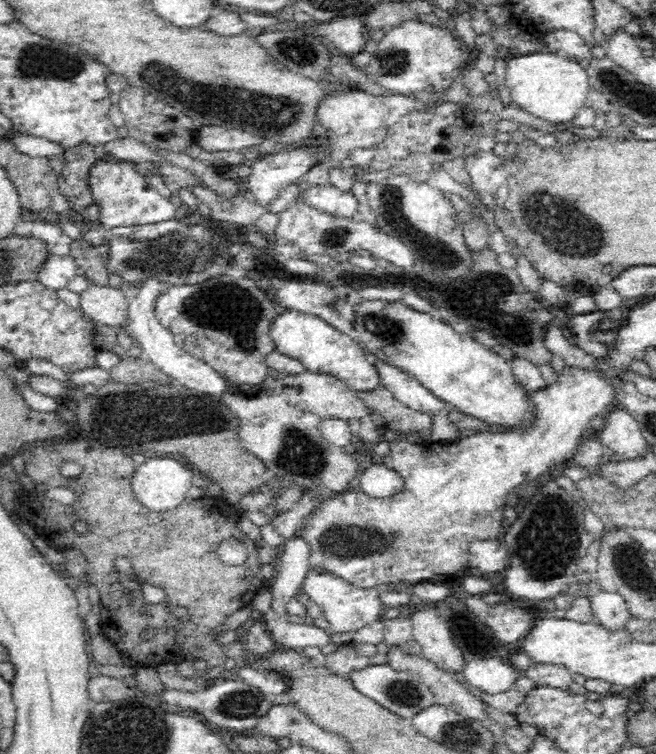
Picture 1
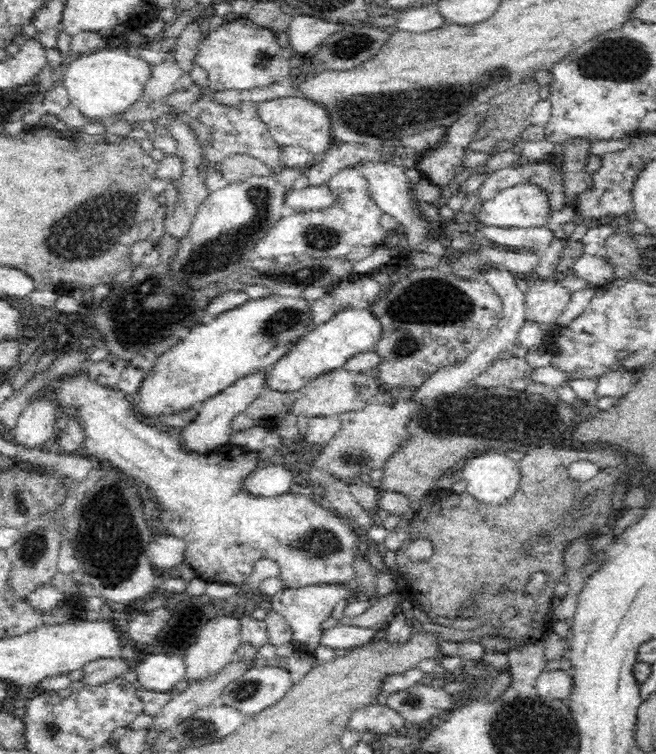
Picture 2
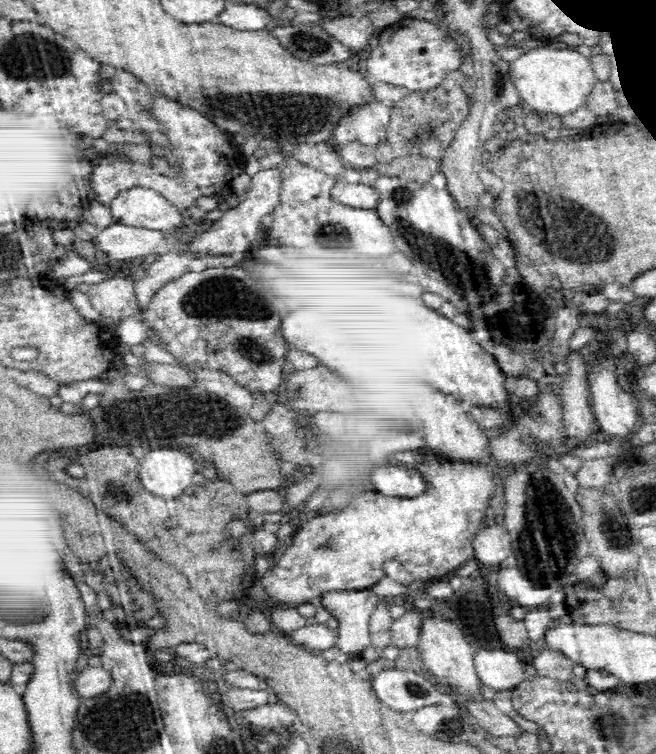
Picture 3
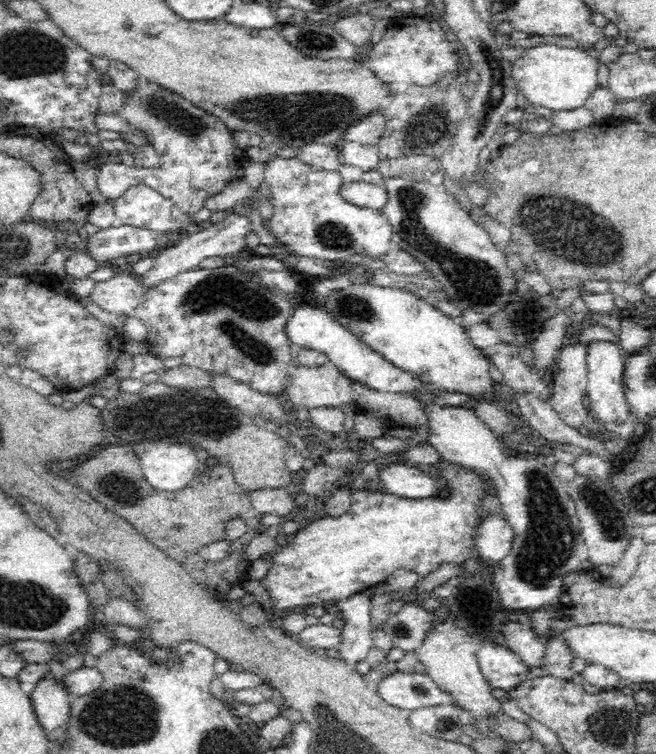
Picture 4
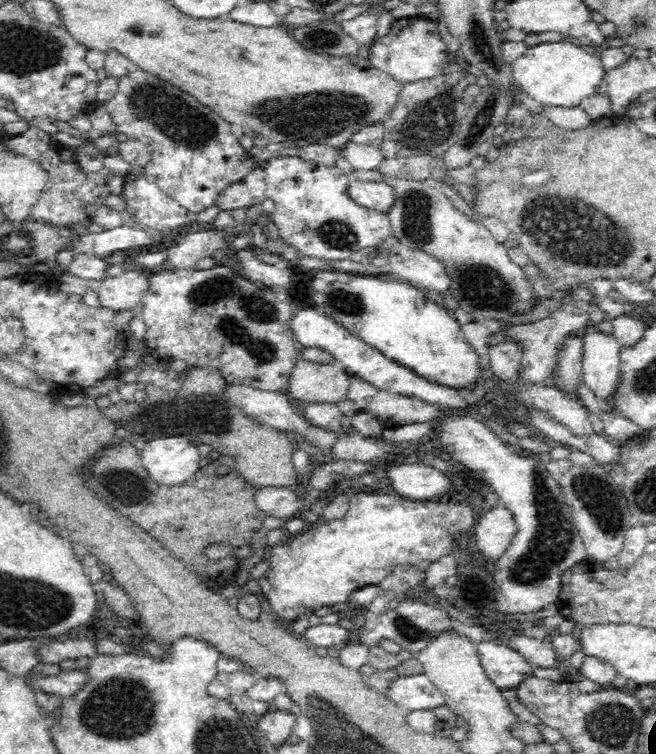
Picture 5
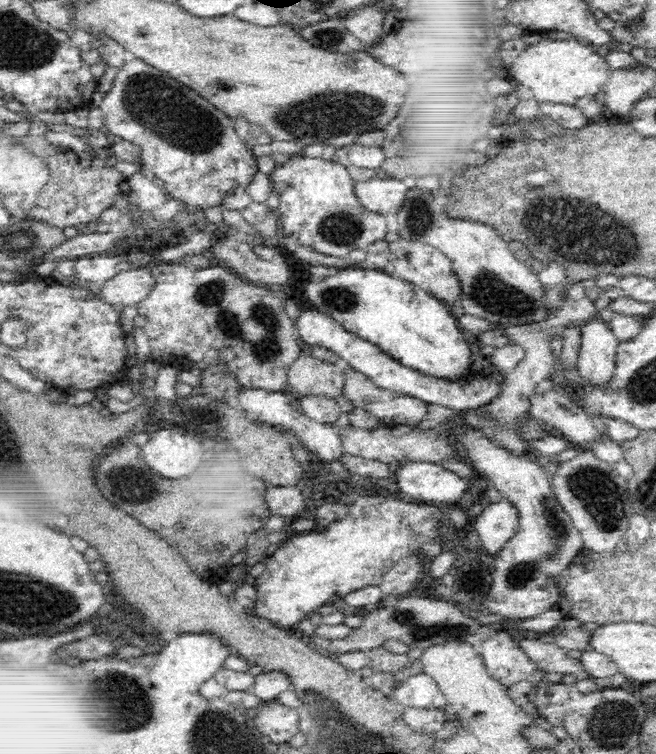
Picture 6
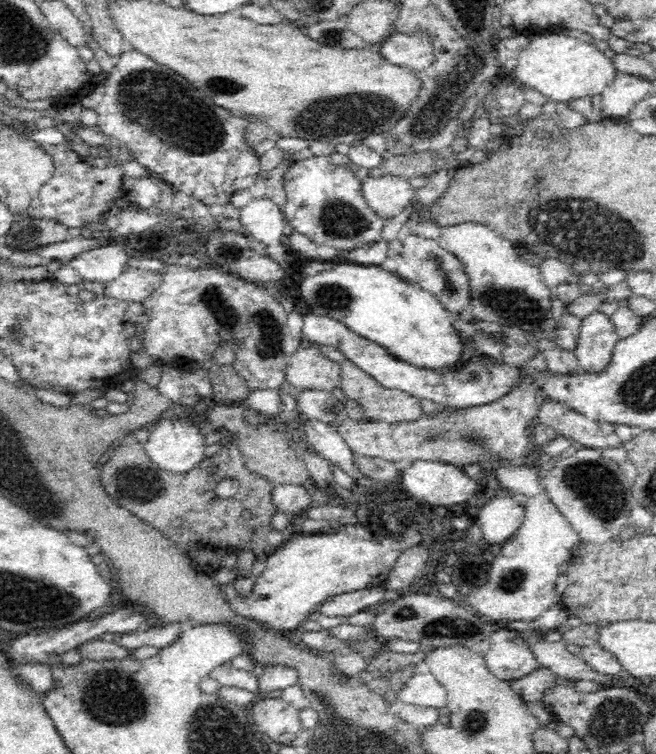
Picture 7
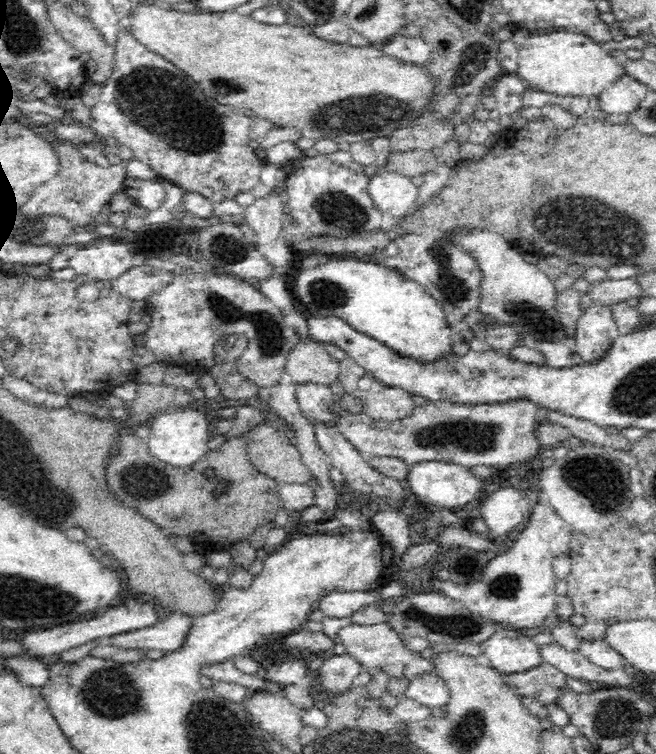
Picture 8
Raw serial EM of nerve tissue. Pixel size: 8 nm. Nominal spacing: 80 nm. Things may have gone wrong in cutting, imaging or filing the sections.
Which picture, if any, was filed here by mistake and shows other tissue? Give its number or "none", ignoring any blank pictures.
none

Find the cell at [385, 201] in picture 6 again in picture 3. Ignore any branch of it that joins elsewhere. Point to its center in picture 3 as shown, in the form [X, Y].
[361, 196]

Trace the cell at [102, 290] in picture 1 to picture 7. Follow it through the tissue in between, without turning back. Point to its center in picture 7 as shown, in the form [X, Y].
[135, 285]

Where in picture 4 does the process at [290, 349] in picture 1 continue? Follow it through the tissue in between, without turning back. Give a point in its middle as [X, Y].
[310, 328]

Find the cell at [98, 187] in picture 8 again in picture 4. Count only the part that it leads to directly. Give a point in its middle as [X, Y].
[63, 199]

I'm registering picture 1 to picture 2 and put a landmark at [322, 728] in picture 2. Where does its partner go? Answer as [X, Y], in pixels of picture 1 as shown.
[333, 728]

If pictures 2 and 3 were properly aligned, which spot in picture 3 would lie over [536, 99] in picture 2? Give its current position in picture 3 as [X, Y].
[119, 99]

